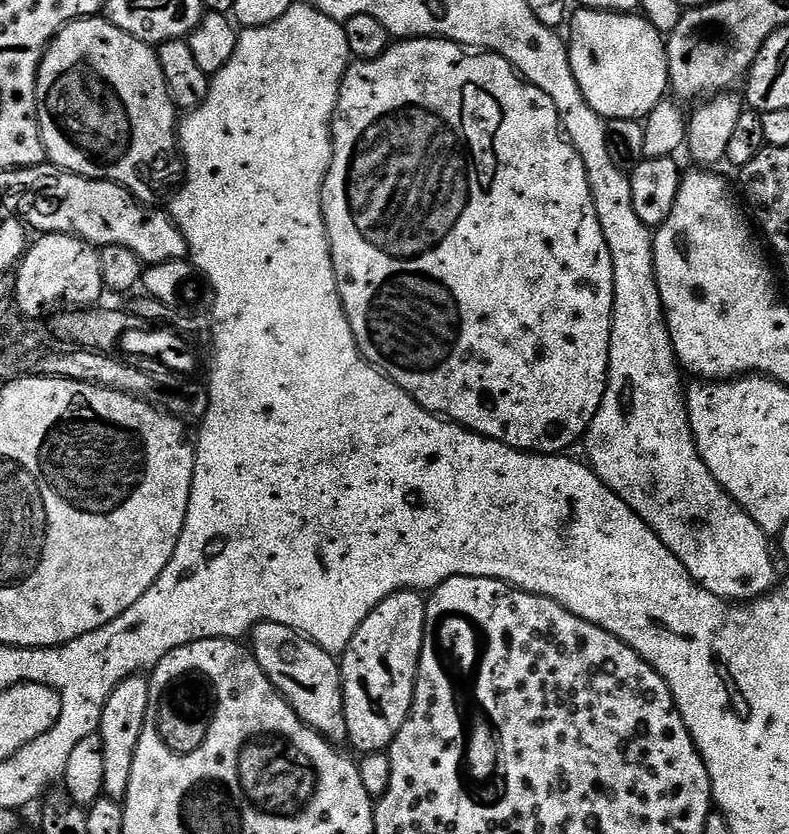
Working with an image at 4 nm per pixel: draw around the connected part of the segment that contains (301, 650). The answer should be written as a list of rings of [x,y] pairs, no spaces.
[[[278,622],[253,624],[250,633],[252,657],[262,666],[266,678],[284,695],[289,704],[319,736],[325,736],[331,744],[348,744],[346,714],[344,713],[344,687],[340,681],[340,665],[322,646],[307,640],[300,632],[290,630]]]

